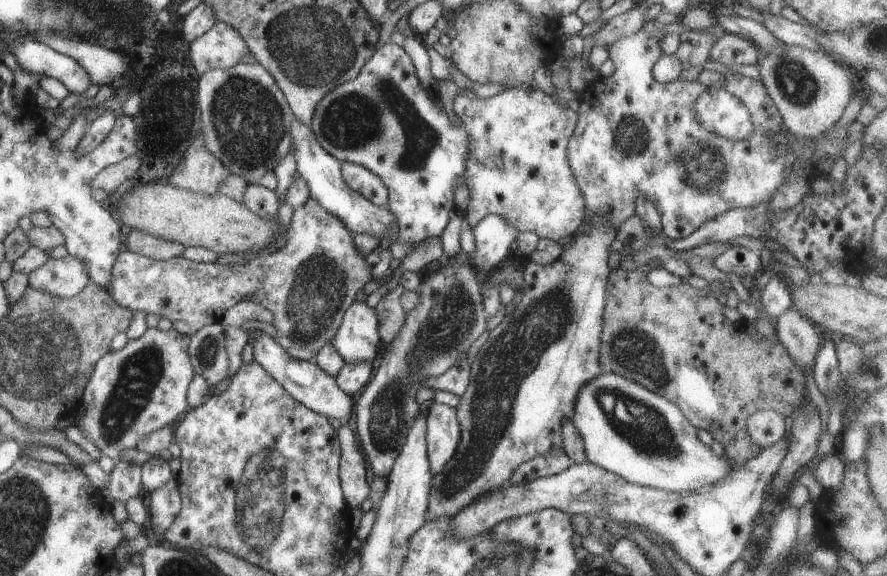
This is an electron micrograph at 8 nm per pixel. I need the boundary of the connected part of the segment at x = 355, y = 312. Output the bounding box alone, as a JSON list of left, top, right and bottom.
[331,303,381,363]

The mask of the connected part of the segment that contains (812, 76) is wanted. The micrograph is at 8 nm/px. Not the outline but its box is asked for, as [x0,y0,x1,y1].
[756,44,854,139]

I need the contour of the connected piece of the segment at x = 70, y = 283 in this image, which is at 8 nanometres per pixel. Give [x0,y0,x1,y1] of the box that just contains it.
[27,254,91,298]

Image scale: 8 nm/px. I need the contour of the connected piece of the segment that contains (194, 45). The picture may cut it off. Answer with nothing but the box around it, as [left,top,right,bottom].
[189,21,250,73]

